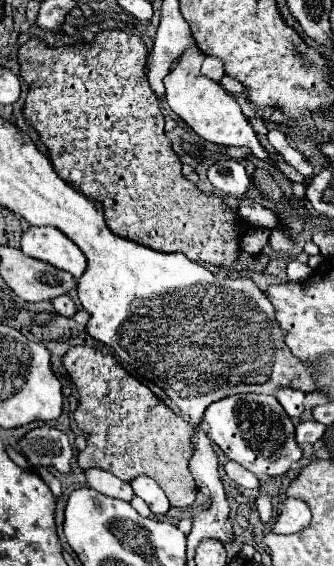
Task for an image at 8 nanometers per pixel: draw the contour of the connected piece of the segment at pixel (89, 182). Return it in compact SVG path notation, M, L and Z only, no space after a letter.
M105 30L87 44L51 48L37 36L25 42L17 60L29 84L23 104L25 120L37 130L49 150L55 172L83 196L103 206L109 230L121 238L159 252L181 252L193 262L231 266L239 256L237 216L215 196L203 194L181 176L181 160L163 132L163 114L147 82L147 48L139 36L123 30Z

